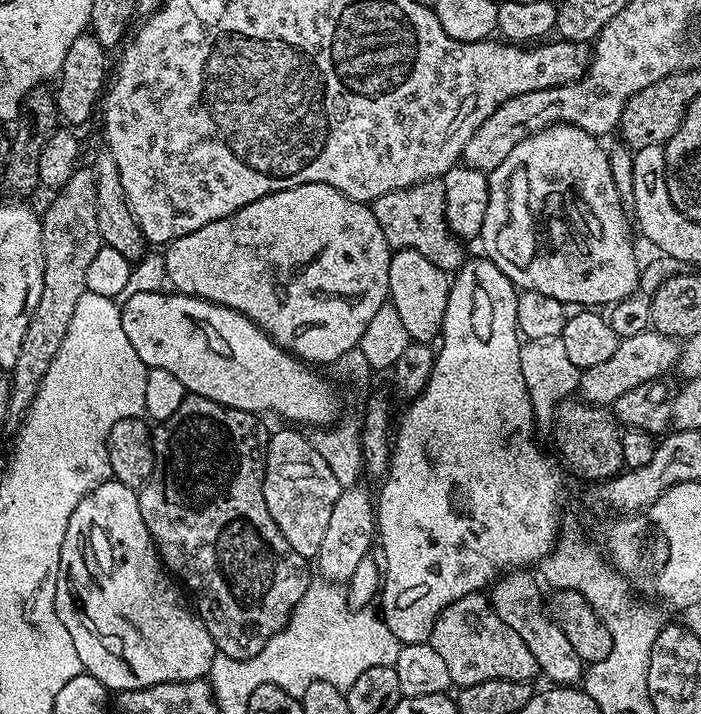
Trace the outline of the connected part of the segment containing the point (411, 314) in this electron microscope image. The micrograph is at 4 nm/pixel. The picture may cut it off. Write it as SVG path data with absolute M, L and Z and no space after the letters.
M397 248L393 251L388 294L394 310L398 310L398 318L402 318L402 326L406 326L408 335L413 341L432 342L439 337L442 322L446 318L449 287L449 273L434 266L434 262L418 254L418 250Z

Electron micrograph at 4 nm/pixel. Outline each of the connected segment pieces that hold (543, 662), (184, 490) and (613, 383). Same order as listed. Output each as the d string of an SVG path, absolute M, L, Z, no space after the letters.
M509 570L499 577L491 585L490 599L492 608L526 642L526 650L534 654L534 662L541 677L545 676L548 682L556 686L576 686L581 683L586 671L584 661L578 658L578 653L574 646L570 646L570 641L566 639L566 634L548 615L545 597L540 597L542 584L539 579L531 576L528 570Z
M185 395L182 406L155 425L154 470L138 492L142 522L146 522L165 569L196 595L195 611L210 630L217 653L235 660L249 660L259 654L266 642L286 627L310 587L309 561L282 538L278 522L266 510L264 463L270 432L260 420L263 419L257 413L234 410L210 402L210 398Z
M645 330L634 334L630 338L620 341L618 350L614 350L614 354L610 358L606 358L606 362L598 362L598 366L590 366L583 369L580 374L580 385L578 392L583 399L590 404L597 406L612 406L616 400L626 394L629 390L634 390L634 386L642 386L642 382L650 382L667 377L667 372L671 373L676 367L676 363L680 361L680 353L682 344L675 336L667 336L655 330Z

